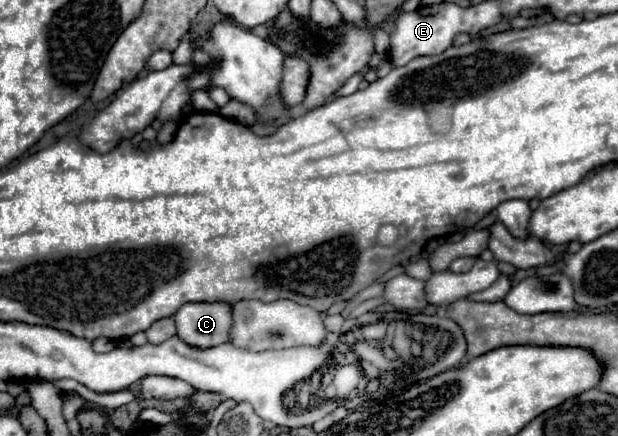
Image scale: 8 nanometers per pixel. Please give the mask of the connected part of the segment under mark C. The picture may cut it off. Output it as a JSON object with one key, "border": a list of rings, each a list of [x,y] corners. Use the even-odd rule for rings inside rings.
{"border":[[[223,302],[185,304],[173,316],[177,336],[195,348],[213,348],[229,342],[231,308]]]}

